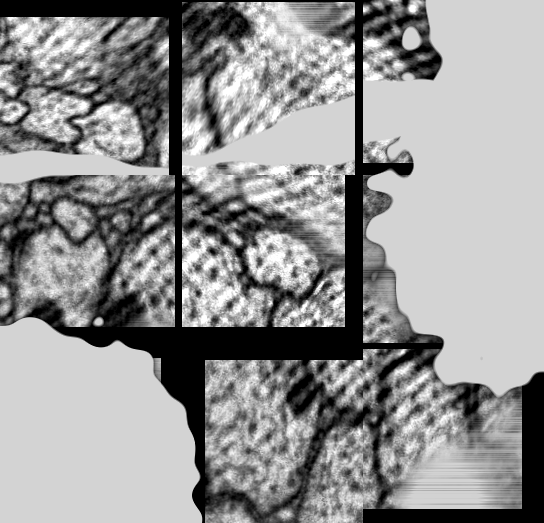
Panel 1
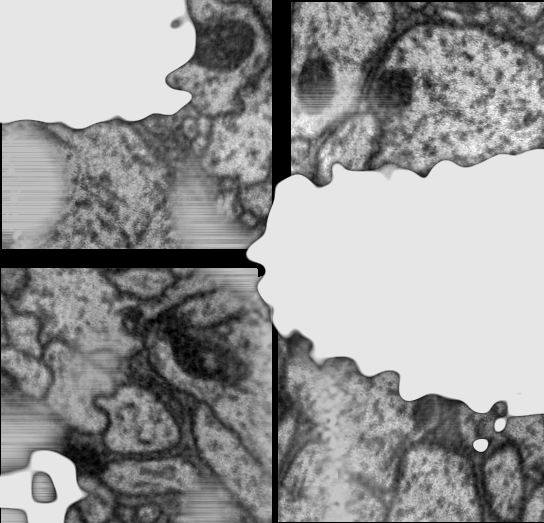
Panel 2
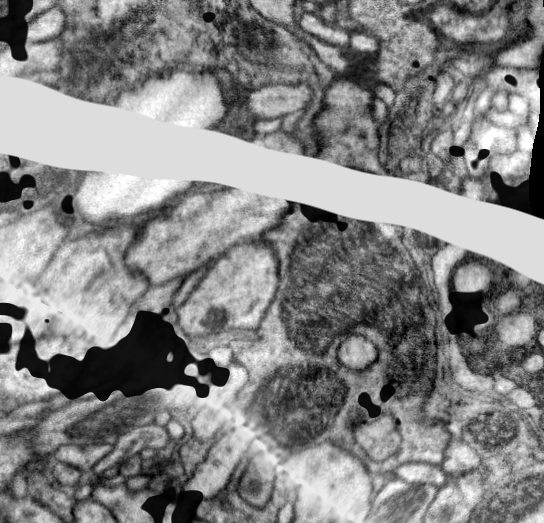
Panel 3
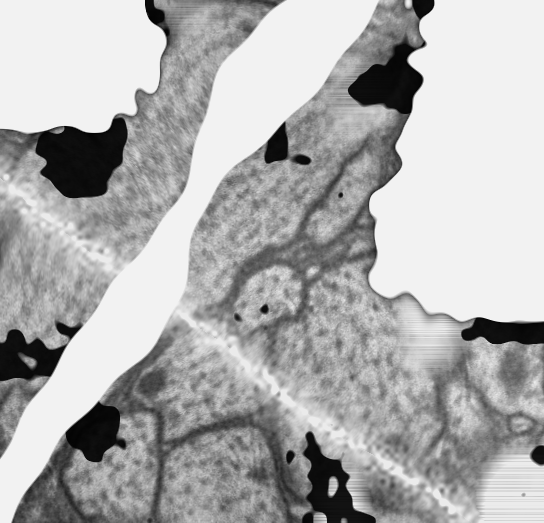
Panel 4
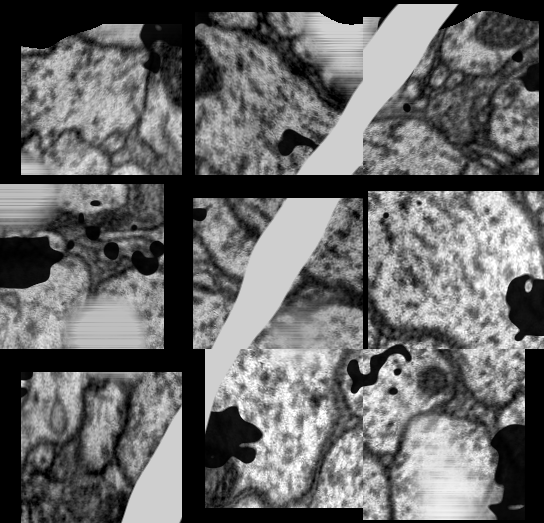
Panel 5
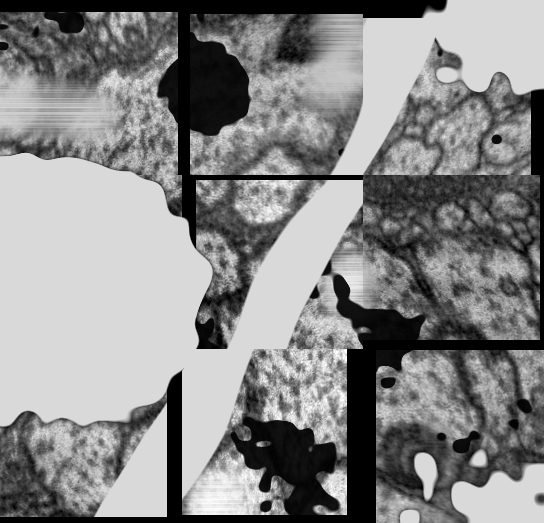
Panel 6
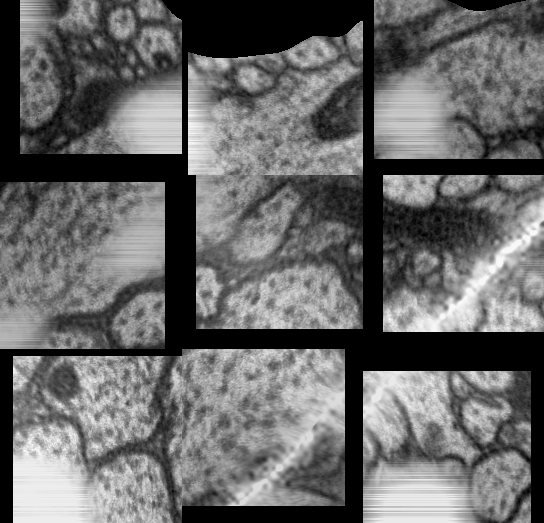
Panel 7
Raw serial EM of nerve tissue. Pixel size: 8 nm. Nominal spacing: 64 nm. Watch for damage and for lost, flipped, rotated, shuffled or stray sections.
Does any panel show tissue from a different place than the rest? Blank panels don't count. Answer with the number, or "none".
3

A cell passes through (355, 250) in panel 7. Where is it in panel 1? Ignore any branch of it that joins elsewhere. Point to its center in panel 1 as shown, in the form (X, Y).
(121, 222)

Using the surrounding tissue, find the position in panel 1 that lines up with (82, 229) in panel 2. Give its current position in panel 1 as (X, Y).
(330, 185)

